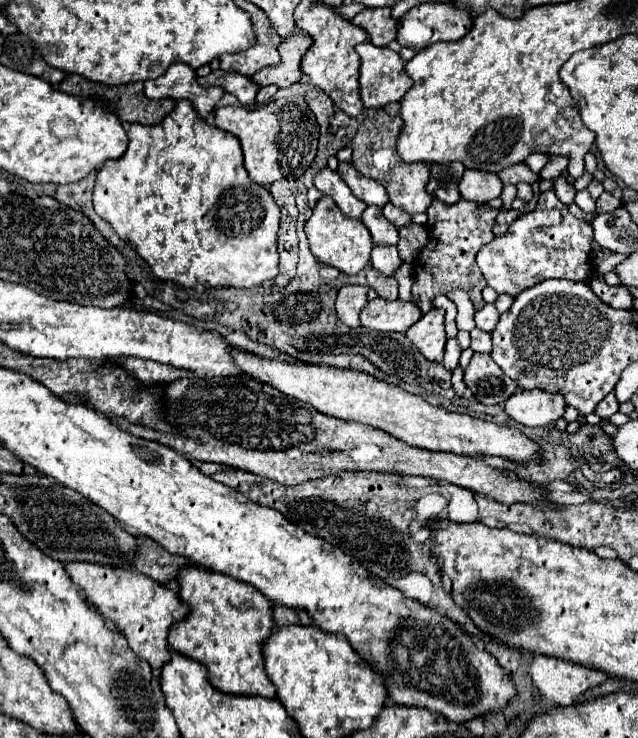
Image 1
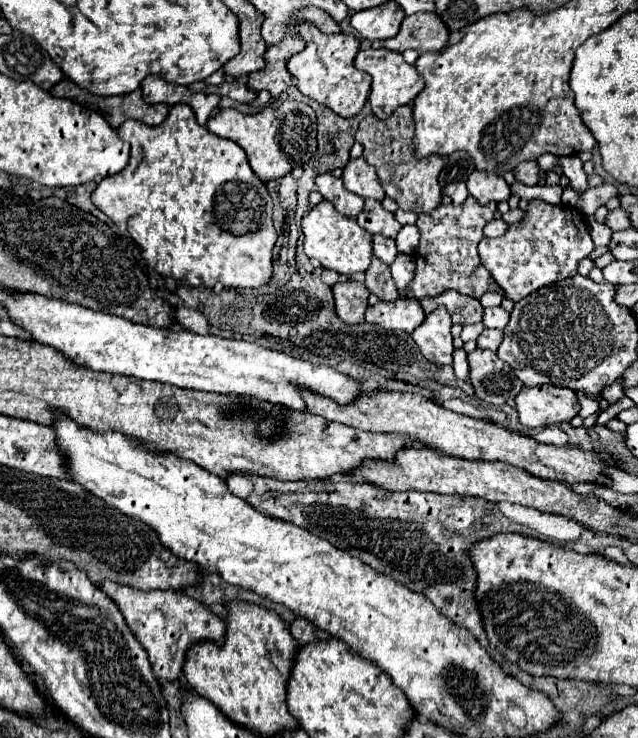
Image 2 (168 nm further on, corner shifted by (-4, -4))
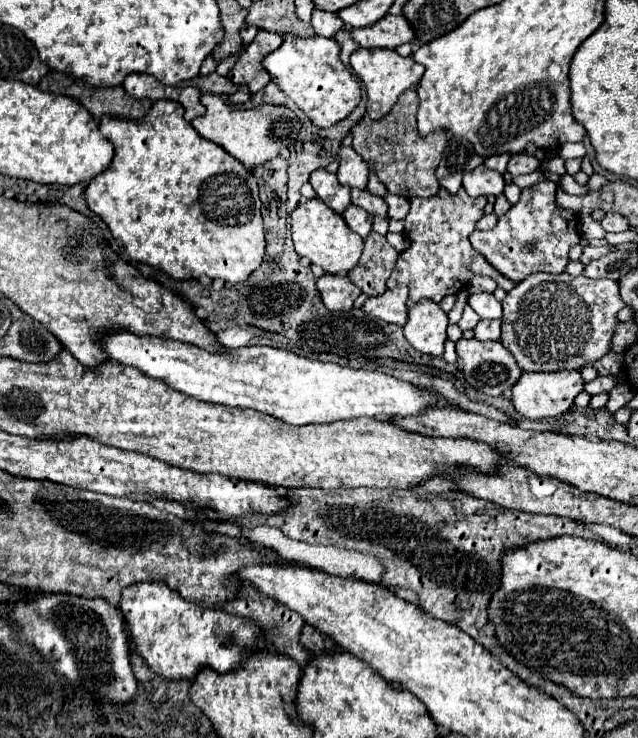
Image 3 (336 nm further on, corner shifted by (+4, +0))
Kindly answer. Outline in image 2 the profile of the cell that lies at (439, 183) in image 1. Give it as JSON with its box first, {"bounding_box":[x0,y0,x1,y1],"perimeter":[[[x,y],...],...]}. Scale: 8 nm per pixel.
{"bounding_box":[440,152,474,204],"perimeter":[[[456,152],[446,158],[446,164],[440,172],[442,194],[452,200],[452,204],[462,204],[468,198],[466,180],[474,172],[474,162],[464,152]]]}

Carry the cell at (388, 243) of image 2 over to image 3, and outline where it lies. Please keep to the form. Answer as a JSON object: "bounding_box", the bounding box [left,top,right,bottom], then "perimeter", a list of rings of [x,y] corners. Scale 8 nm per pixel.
{"bounding_box":[342,204,372,236],"perimeter":[[[350,204],[344,212],[342,212],[344,222],[348,224],[348,228],[360,236],[366,236],[372,230],[372,218],[368,212],[364,212],[360,206]]]}

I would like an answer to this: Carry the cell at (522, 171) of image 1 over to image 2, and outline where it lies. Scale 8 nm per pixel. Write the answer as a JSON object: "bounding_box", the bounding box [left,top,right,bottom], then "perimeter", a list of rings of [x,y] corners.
{"bounding_box":[514,162,540,186],"perimeter":[[[520,162],[514,170],[514,178],[526,186],[536,186],[540,182],[540,170],[536,162]]]}

